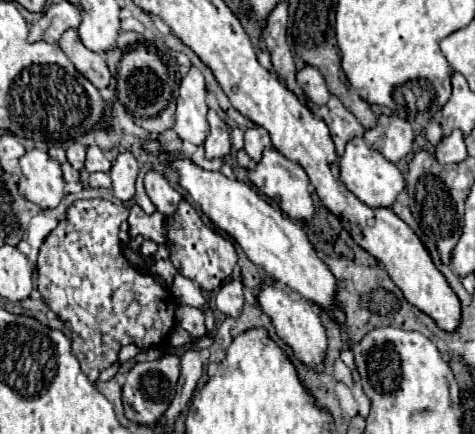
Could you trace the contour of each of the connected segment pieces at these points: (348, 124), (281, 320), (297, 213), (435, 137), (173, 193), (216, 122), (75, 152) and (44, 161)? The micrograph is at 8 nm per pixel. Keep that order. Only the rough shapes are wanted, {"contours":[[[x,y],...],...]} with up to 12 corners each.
{"contours":[[[338,97],[316,109],[332,135],[338,157],[364,127]],[[282,285],[258,291],[258,305],[298,359],[324,369],[320,309]],[[276,149],[248,179],[290,219],[312,219],[308,175]],[[430,121],[426,137],[432,145],[442,139],[440,121]],[[146,173],[144,189],[162,215],[174,215],[182,197],[164,175]],[[210,109],[210,133],[204,141],[206,159],[230,153],[230,131]],[[80,143],[66,149],[68,163],[76,169],[84,169],[86,149]],[[46,151],[20,159],[20,193],[42,209],[64,197],[60,163]]]}

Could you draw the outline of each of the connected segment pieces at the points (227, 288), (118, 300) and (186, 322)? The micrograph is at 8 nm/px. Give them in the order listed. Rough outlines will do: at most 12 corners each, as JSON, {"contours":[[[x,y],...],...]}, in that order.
{"contours":[[[224,283],[214,303],[228,317],[244,305],[242,283]],[[74,201],[38,253],[44,303],[94,383],[174,329],[168,289],[130,267],[128,207]],[[180,305],[176,321],[188,333],[204,337],[204,313]]]}

